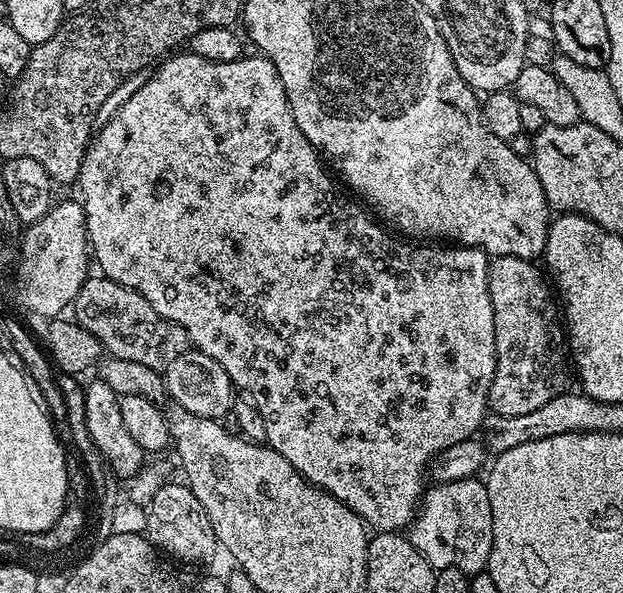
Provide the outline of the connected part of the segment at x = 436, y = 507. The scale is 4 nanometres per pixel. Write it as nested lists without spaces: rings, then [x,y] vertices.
[[[468,477],[433,483],[424,490],[417,516],[408,526],[409,542],[434,570],[458,569],[470,575],[482,572],[491,555],[491,499],[484,480]]]

